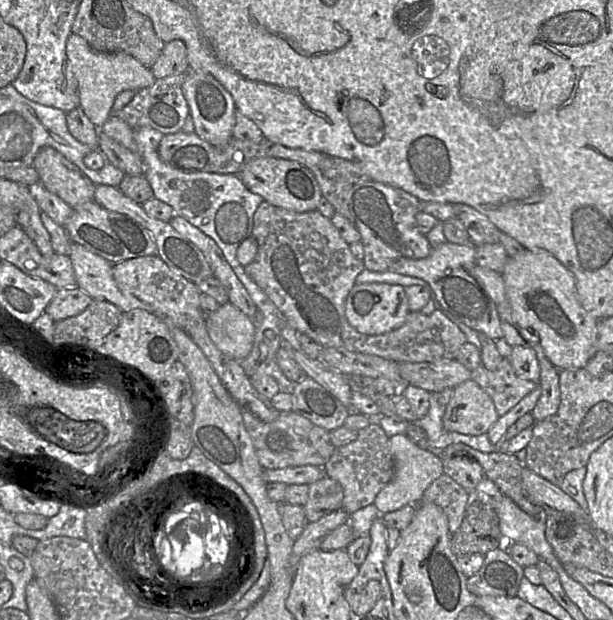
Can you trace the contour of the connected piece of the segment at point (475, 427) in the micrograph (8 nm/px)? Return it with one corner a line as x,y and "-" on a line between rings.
470,379
454,388
443,416
443,427
464,435
486,435
499,417
489,394

